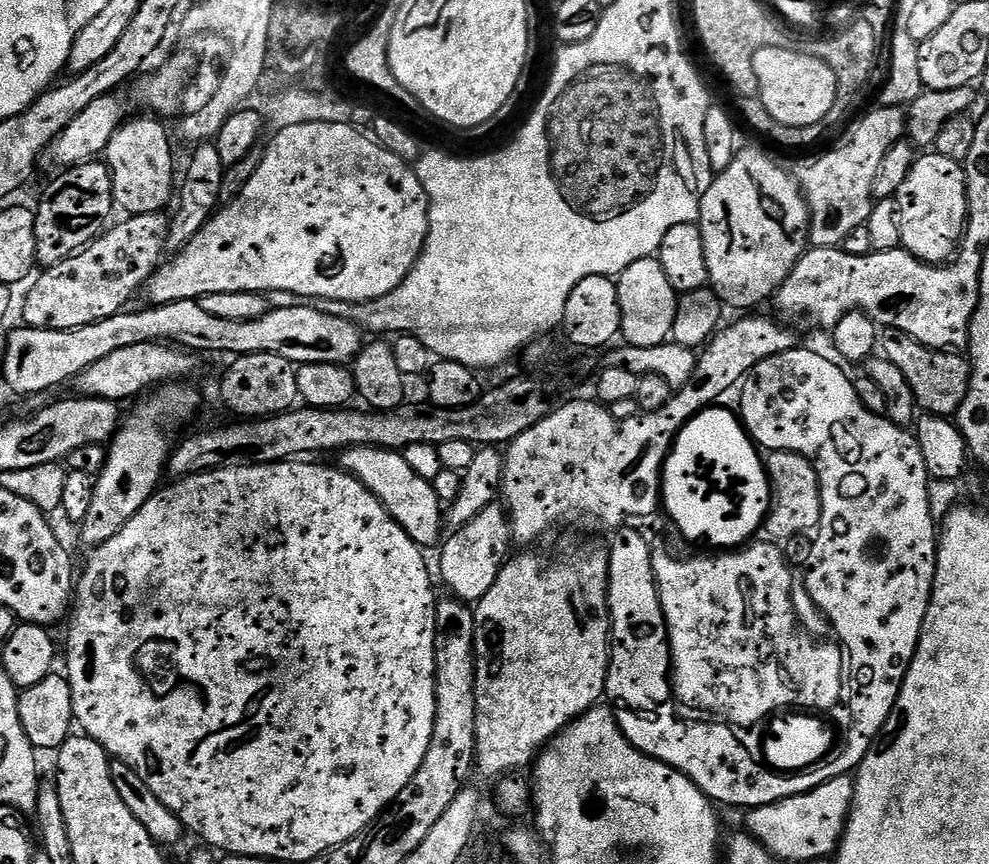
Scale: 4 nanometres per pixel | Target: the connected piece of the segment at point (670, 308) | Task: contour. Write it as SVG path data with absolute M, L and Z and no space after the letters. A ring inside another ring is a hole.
M647 256L622 270L616 280L618 306L622 310L620 336L628 346L658 346L671 337L678 293L670 286L659 259Z

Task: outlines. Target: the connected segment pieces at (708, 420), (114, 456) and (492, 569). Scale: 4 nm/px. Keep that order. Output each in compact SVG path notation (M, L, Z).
M726 406L700 412L676 437L665 460L661 491L668 496L662 504L687 541L699 539L704 532L716 532L716 536L728 536L733 541L746 534L755 518L755 503L744 497L744 480L751 483L752 472L760 472L761 467L757 456L752 456L757 448L748 448L748 440L736 428L736 417Z
M169 382L157 387L140 402L132 412L132 421L121 423L112 437L108 460L96 477L94 503L78 528L88 546L110 542L110 538L114 538L114 534L118 534L118 530L122 530L122 526L126 526L126 522L130 522L157 492L162 484L160 479L166 476L168 457L172 455L172 435L200 408L200 396L188 382Z
M494 503L486 510L482 510L478 518L474 518L469 524L463 524L451 534L453 536L449 535L439 549L439 552L441 551L440 576L455 599L472 606L477 600L483 598L486 590L490 590L490 586L494 586L498 574L513 551L511 550L514 548L514 541L510 517L499 503Z

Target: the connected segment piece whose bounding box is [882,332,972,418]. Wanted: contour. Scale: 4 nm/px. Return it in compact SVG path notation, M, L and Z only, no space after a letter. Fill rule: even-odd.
M892 332L885 336L888 337L885 340L883 337L882 340L883 355L894 362L898 370L902 370L906 382L910 382L910 390L914 390L917 405L933 416L955 417L966 398L968 383L972 377L969 361L960 357L963 355L953 354L948 350L927 348L904 332Z

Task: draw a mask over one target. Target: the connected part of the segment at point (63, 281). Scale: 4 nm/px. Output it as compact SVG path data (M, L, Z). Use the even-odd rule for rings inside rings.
M151 212L141 216L129 215L121 224L113 223L100 233L91 244L51 268L45 268L31 281L32 289L24 300L23 323L30 328L46 330L74 330L102 322L114 314L125 311L136 291L143 289L156 273L166 256L170 220L167 215Z

